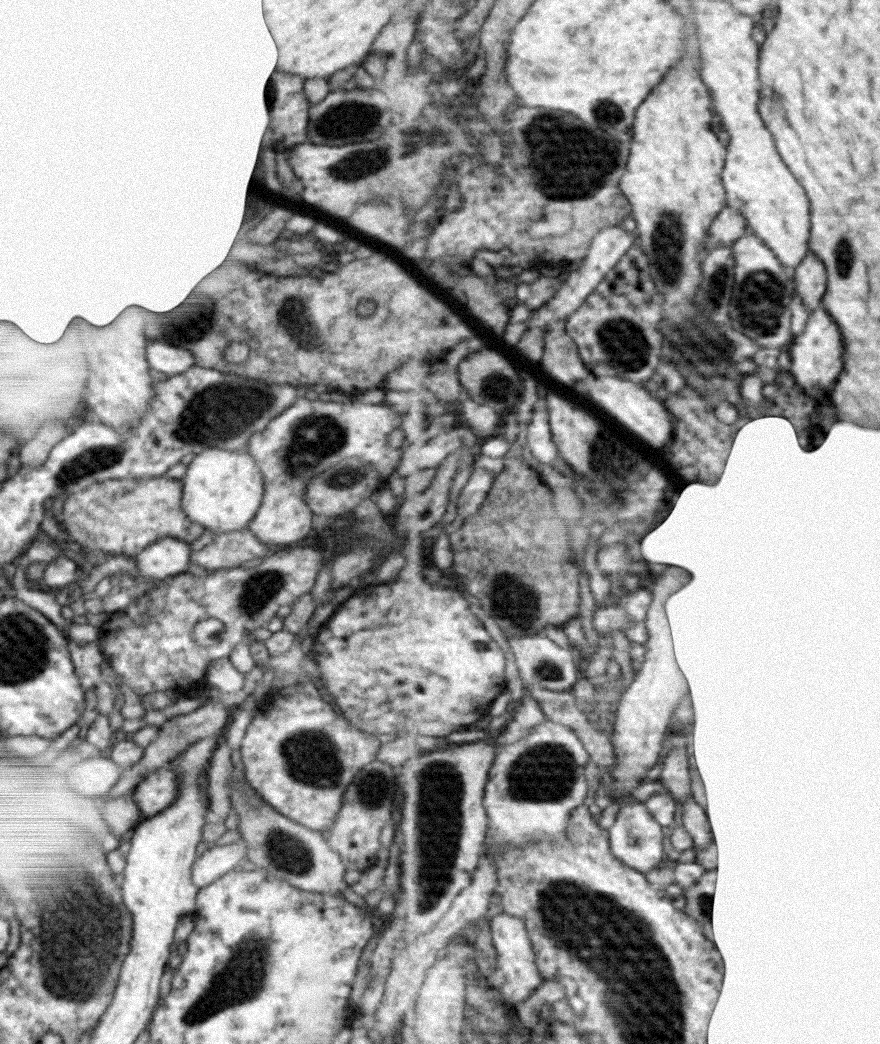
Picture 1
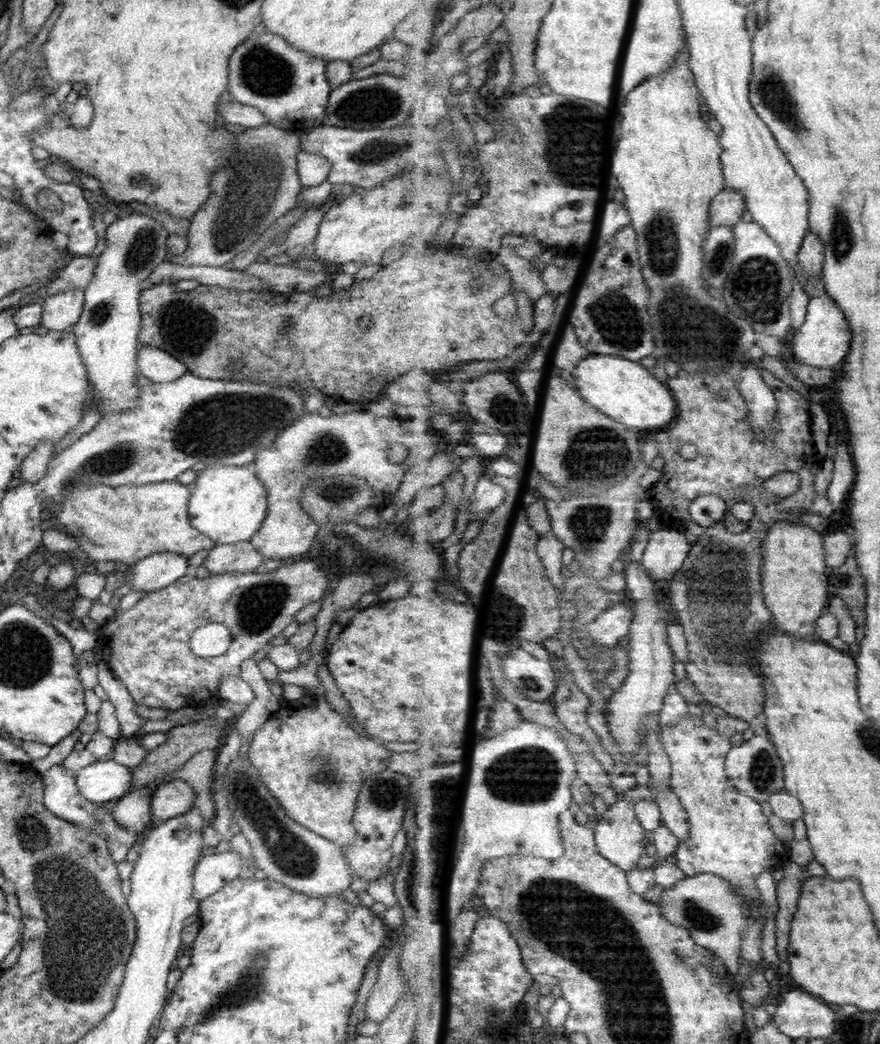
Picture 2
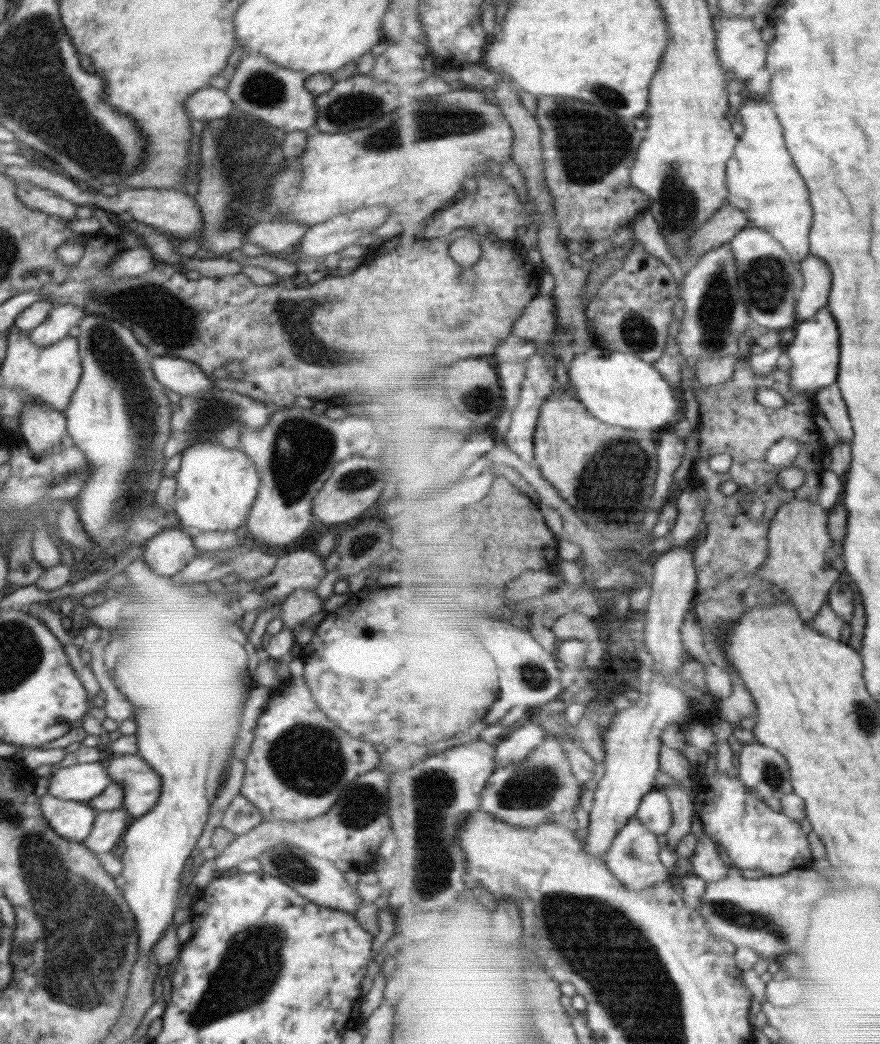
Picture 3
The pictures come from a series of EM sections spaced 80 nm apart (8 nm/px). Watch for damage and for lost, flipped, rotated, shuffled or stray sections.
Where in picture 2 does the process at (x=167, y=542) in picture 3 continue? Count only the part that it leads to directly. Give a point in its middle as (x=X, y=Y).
(x=160, y=570)

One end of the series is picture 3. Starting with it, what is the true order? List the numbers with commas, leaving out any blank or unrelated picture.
3, 1, 2

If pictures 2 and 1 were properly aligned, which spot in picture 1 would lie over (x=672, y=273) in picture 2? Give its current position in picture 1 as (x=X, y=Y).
(x=677, y=291)

